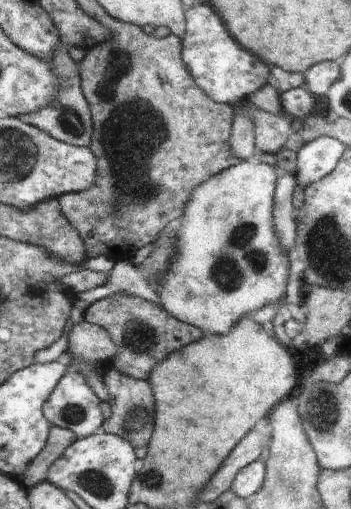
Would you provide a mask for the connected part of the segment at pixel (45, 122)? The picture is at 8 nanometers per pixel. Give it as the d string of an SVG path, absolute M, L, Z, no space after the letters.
M60 43L54 49L51 59L54 61L57 75L61 76L59 96L54 103L46 106L44 110L37 110L35 113L30 113L20 118L26 120L31 125L37 126L40 130L47 132L59 141L77 147L88 147L93 133L93 118L89 104L86 102L81 89L79 66L72 60L72 57L69 55L69 46L64 43Z

